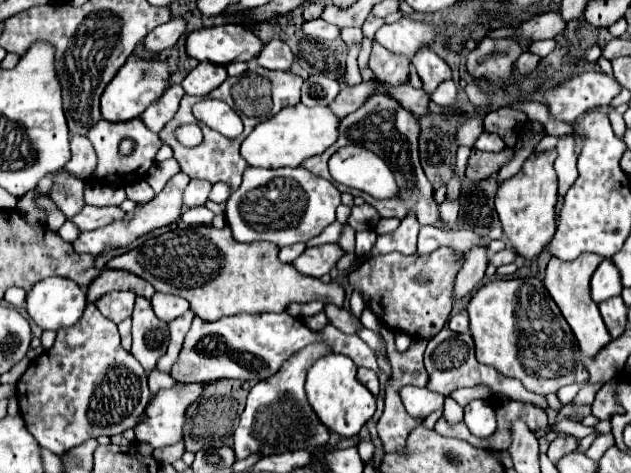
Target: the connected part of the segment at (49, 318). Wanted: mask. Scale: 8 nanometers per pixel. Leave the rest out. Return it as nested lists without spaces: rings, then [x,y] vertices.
[[[47,277],[39,281],[29,293],[25,301],[25,309],[29,317],[41,327],[59,331],[65,327],[73,327],[87,305],[85,289],[73,283],[71,279]]]

